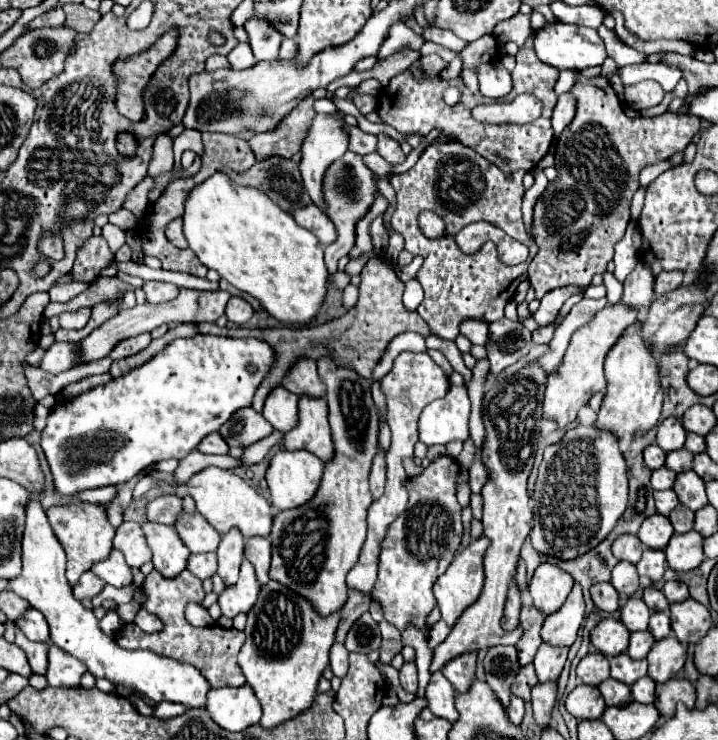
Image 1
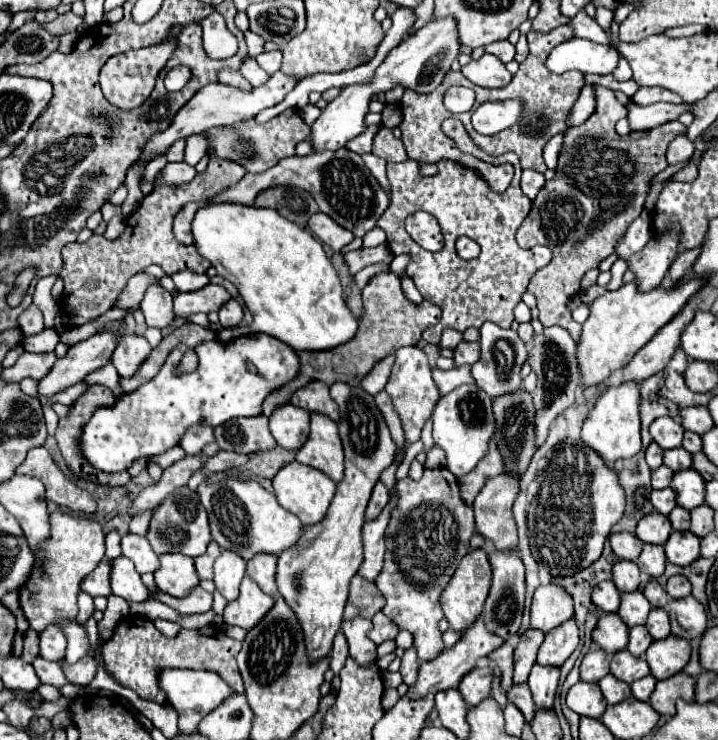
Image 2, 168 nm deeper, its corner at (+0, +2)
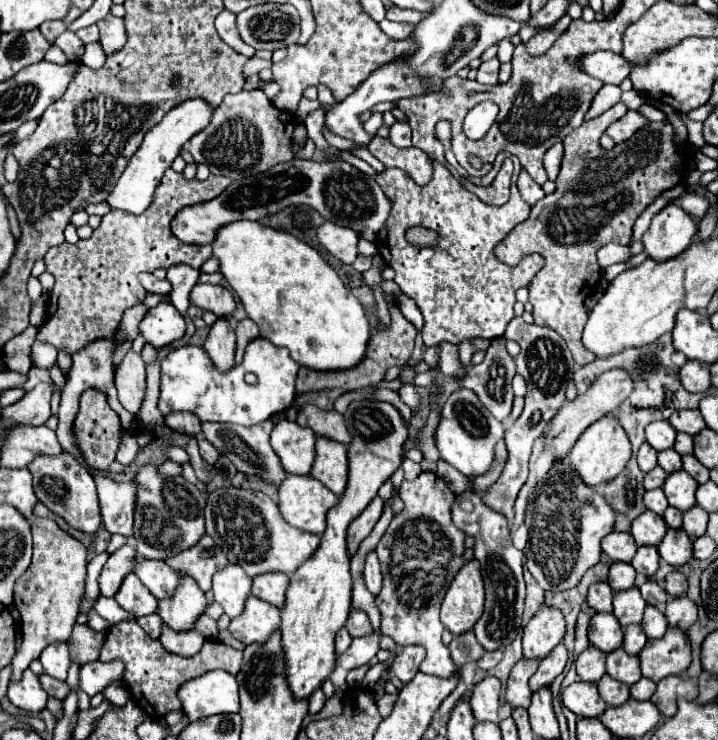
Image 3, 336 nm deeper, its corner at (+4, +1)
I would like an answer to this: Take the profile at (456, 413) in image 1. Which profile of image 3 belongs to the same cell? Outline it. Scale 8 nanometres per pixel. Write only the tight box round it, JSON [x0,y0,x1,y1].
[436,388,504,476]

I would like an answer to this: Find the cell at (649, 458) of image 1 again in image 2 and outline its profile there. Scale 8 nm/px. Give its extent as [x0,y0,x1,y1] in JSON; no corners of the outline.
[646,443,662,469]

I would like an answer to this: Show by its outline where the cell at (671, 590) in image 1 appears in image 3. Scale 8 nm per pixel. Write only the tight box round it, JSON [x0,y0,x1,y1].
[664,570,688,596]

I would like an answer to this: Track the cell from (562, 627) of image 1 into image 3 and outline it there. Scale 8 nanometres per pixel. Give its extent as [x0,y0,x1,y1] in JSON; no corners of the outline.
[530,644,568,692]

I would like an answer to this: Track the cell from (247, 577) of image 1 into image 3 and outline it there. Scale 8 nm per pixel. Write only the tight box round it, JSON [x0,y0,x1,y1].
[230,594,280,644]

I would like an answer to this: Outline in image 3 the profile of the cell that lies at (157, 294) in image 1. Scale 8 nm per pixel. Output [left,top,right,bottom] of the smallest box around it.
[140,300,184,348]

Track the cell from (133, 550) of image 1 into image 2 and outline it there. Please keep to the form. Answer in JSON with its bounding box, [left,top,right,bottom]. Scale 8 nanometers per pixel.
[122,533,160,575]

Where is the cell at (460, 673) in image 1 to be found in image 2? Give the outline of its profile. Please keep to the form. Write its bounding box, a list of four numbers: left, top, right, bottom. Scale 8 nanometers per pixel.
[458,667,492,707]

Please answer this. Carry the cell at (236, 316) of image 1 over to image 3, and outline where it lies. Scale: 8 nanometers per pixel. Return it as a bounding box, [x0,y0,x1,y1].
[204,318,236,372]

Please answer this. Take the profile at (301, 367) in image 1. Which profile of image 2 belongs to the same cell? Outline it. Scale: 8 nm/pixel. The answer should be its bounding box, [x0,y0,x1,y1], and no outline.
[292,383,340,421]

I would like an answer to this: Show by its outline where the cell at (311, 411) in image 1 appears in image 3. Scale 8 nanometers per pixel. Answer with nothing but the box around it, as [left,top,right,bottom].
[310,436,348,496]

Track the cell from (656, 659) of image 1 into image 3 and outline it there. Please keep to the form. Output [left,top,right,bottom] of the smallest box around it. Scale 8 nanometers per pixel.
[638,628,692,682]

